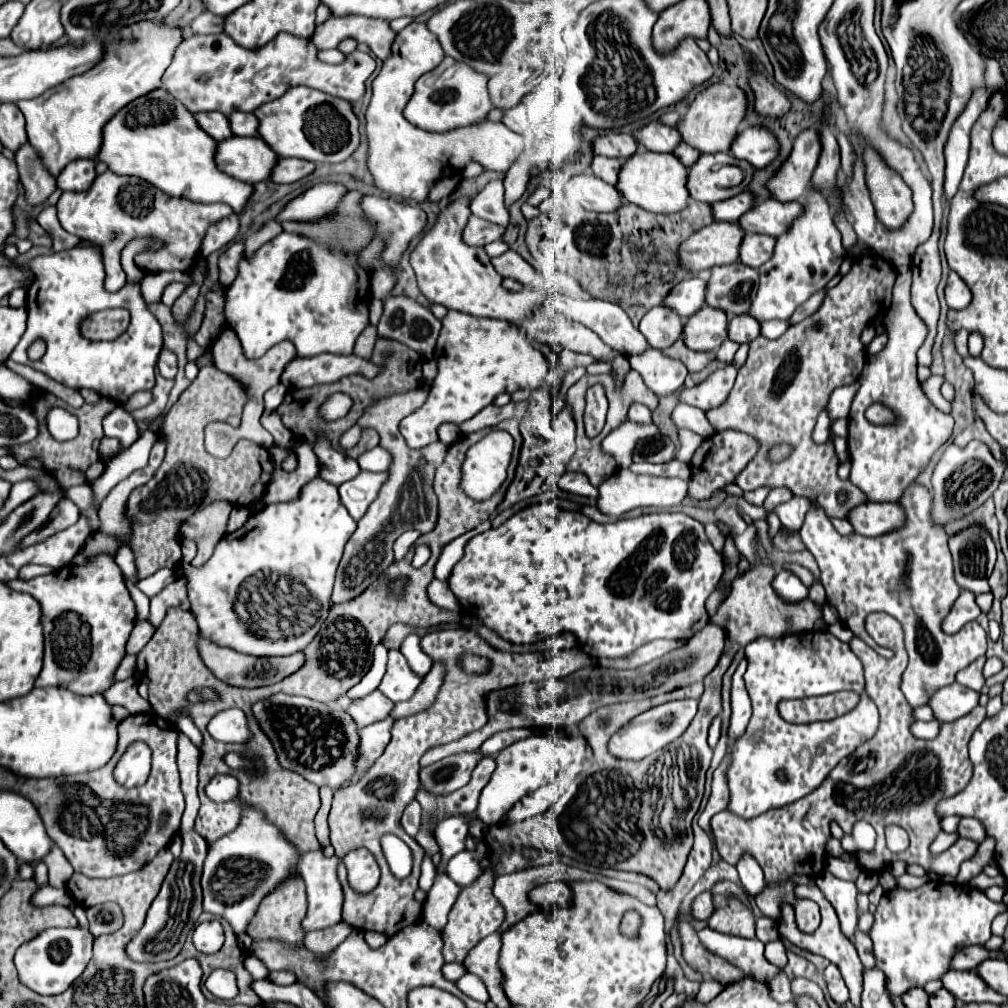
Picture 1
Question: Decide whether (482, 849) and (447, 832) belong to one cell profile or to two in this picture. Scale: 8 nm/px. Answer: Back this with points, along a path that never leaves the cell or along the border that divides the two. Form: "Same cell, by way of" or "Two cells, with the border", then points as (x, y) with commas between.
Two cells, with the border (445, 871), (450, 858), (458, 855), (458, 852), (465, 850)

